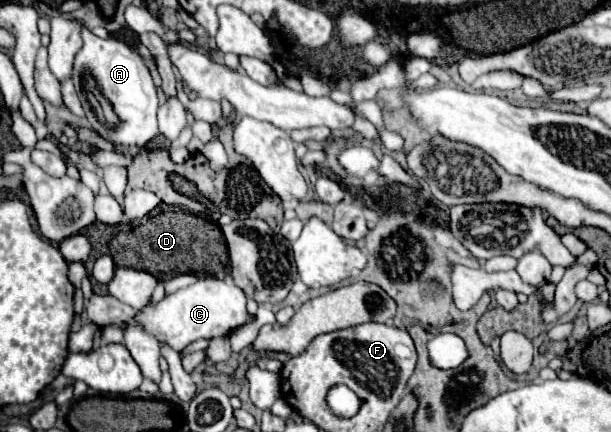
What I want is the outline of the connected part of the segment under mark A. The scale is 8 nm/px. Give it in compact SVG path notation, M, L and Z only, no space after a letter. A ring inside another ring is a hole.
M82 30L82 38L84 38L84 46L82 50L76 54L74 60L74 70L72 70L72 80L74 86L78 90L84 110L86 110L86 118L92 124L92 128L96 132L100 132L104 138L112 140L114 144L122 144L122 146L144 146L146 142L150 142L154 136L158 136L158 122L156 122L156 112L158 112L158 94L156 94L156 86L154 80L144 64L144 60L134 52L134 48L130 48L126 42L118 40L118 38L98 38L94 36L90 30ZM90 72L92 78L96 80L96 84L100 86L102 94L110 100L114 112L118 114L120 122L116 128L106 128L102 126L94 112L88 106L86 94L82 90L82 74Z

